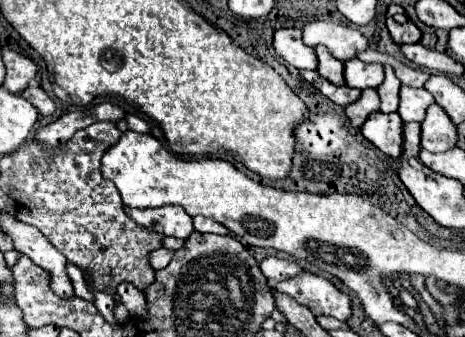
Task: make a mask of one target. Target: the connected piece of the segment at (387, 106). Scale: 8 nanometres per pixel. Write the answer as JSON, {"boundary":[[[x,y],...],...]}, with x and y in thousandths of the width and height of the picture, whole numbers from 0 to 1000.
{"boundary":[[[837,190],[824,196],[828,202],[828,237],[824,249],[811,261],[811,279],[815,279],[815,297],[819,297],[819,332],[828,338],[841,338],[841,332],[854,332],[854,315],[858,315],[858,261],[862,261],[862,243],[854,237],[845,202]]]}

